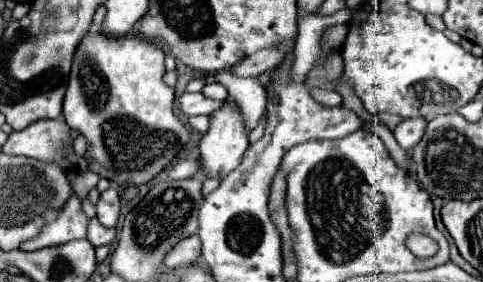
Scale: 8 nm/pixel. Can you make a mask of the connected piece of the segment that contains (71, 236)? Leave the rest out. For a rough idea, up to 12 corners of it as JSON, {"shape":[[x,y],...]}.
{"shape":[[71,190],[59,216],[25,240],[35,252],[87,236],[87,216]]}

